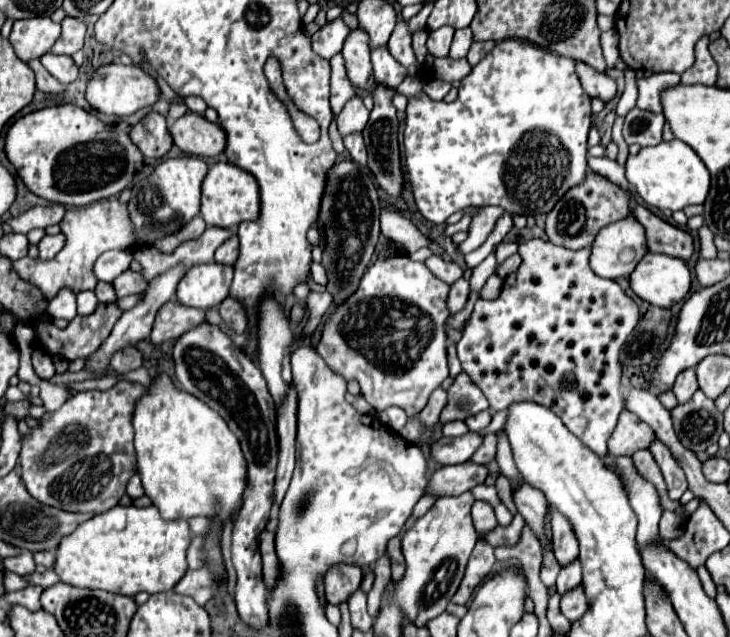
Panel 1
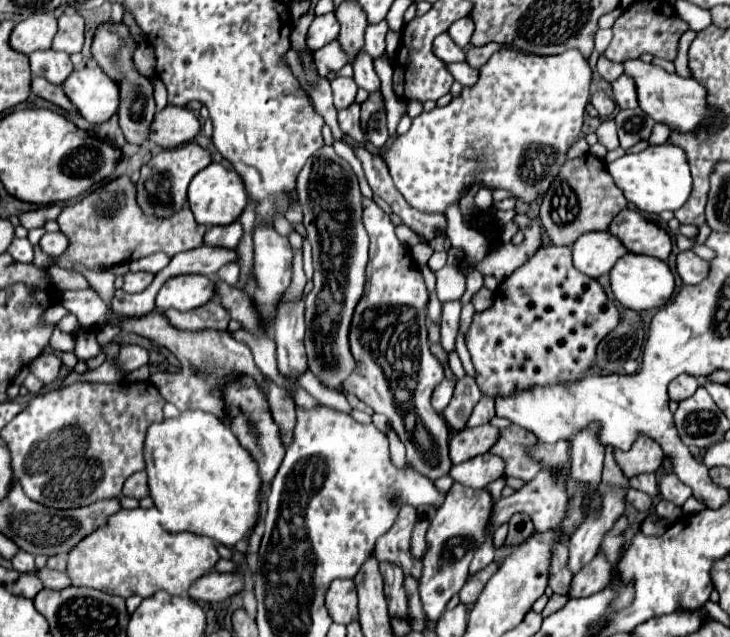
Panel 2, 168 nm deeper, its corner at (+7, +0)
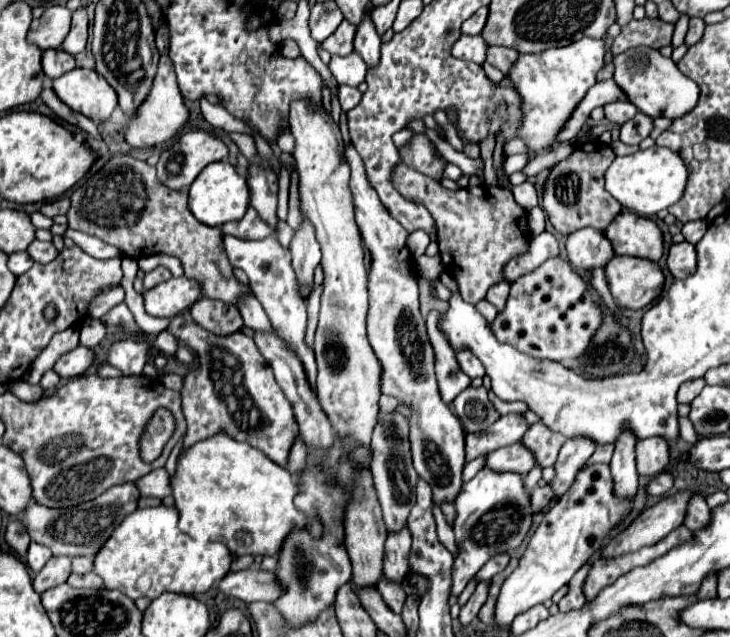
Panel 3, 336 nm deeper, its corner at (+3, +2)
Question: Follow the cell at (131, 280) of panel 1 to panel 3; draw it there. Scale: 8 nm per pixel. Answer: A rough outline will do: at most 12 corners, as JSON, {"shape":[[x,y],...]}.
{"shape":[[165,267],[145,273],[143,289],[149,291],[155,285],[171,279]]}

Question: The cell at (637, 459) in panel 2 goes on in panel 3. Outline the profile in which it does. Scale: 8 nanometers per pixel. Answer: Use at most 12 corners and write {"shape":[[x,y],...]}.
{"shape":[[663,437],[637,441],[637,473],[655,477],[669,463]]}

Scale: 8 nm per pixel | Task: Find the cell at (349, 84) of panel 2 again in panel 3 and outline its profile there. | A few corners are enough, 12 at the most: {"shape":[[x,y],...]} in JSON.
{"shape":[[355,51],[331,57],[329,69],[339,85],[357,87],[367,73]]}

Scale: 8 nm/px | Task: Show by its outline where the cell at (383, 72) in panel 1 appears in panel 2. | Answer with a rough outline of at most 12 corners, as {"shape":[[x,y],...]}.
{"shape":[[387,21],[369,25],[365,51],[371,57],[385,53]]}

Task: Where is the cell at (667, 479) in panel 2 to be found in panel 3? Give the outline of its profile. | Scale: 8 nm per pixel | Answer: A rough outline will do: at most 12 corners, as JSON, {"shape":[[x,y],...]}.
{"shape":[[701,495],[687,503],[683,525],[691,531],[709,521],[709,507]]}

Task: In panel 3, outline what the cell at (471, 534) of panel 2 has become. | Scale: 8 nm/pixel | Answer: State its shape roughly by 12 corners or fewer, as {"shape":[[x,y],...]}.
{"shape":[[481,469],[455,497],[451,595],[531,527],[517,473]]}

